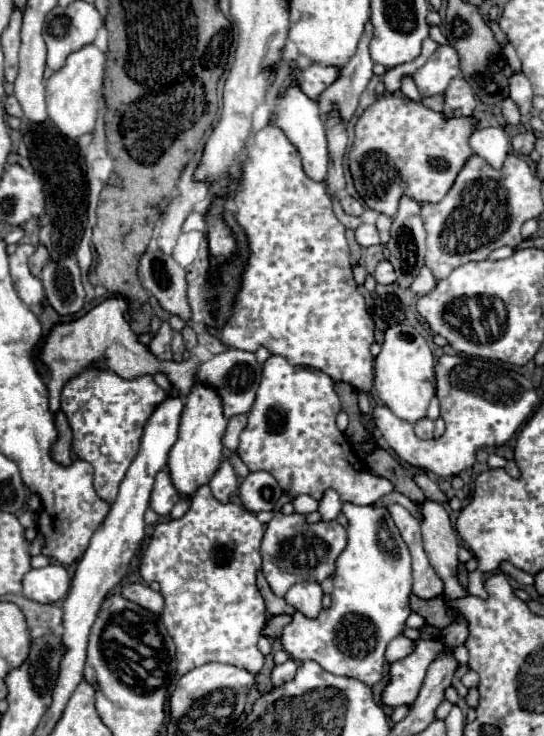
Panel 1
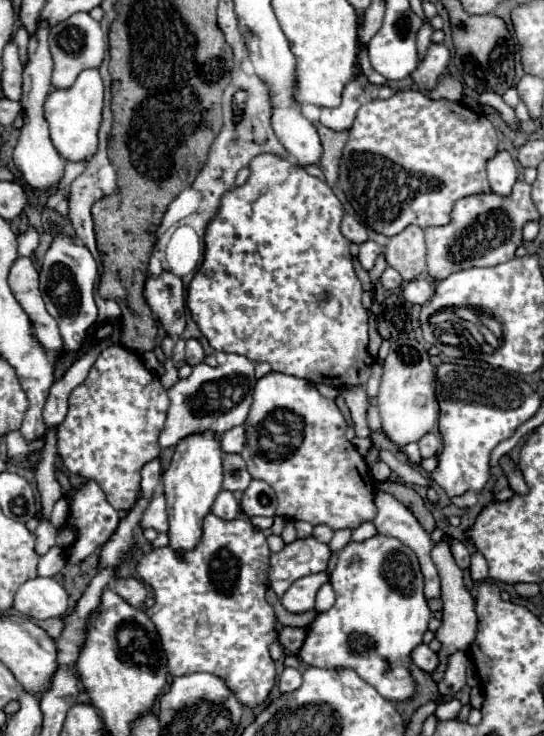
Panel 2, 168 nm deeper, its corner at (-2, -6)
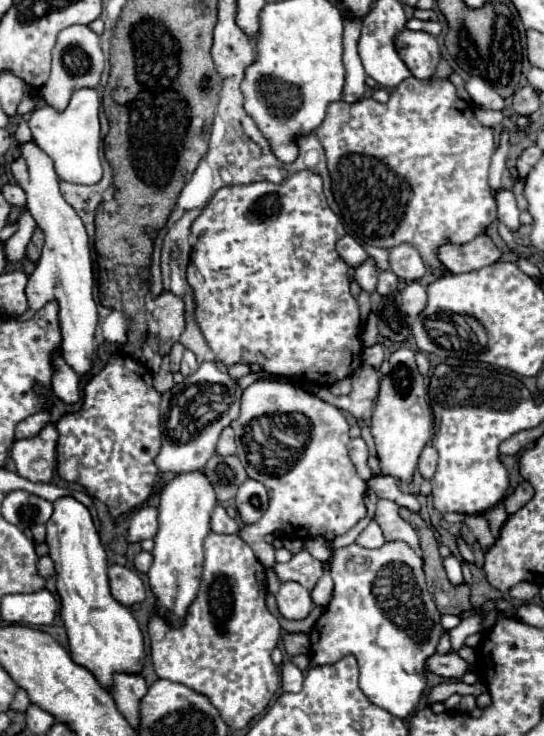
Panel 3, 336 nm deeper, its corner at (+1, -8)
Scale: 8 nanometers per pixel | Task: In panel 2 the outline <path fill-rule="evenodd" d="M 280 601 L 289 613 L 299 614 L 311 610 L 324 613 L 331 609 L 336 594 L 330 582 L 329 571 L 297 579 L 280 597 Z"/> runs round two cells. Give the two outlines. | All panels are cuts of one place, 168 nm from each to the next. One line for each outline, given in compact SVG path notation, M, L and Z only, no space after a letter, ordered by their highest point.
M328 570L316 573L314 576L297 579L280 597L281 604L289 613L299 614L314 610L316 593L327 581L330 581Z
M327 581L327 583L324 583L316 593L314 611L317 611L317 613L324 613L324 611L327 611L333 607L335 601L336 594L333 590L332 583L330 581Z

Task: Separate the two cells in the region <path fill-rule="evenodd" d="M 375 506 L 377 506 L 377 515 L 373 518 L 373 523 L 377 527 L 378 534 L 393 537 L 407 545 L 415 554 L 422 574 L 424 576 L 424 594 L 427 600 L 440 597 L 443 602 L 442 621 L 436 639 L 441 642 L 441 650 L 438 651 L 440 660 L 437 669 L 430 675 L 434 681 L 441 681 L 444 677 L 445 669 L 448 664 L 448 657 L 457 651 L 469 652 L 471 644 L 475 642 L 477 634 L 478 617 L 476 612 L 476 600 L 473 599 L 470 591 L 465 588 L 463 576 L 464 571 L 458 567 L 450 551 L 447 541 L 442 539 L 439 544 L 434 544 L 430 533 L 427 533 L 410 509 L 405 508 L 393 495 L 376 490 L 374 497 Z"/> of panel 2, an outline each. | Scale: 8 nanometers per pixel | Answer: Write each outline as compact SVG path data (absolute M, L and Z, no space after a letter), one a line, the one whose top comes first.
M376 490L374 497L375 506L377 506L377 515L373 518L373 523L377 527L378 534L386 535L386 537L393 537L407 545L415 554L417 554L418 561L422 574L424 576L424 594L427 600L440 597L440 577L437 572L437 568L431 560L431 550L434 547L434 541L432 541L430 533L427 533L413 513L410 513L410 509L405 508L393 495Z
M445 538L442 539L439 544L434 544L430 555L440 577L440 599L442 599L443 602L443 624L441 624L439 630L436 631L436 639L441 642L442 646L441 650L438 651L440 663L437 669L430 673L434 681L439 682L444 677L448 657L459 650L469 652L471 644L475 642L478 617L476 612L476 600L473 599L469 593L470 591L463 585L464 571L455 563L455 559L453 558L453 554Z

